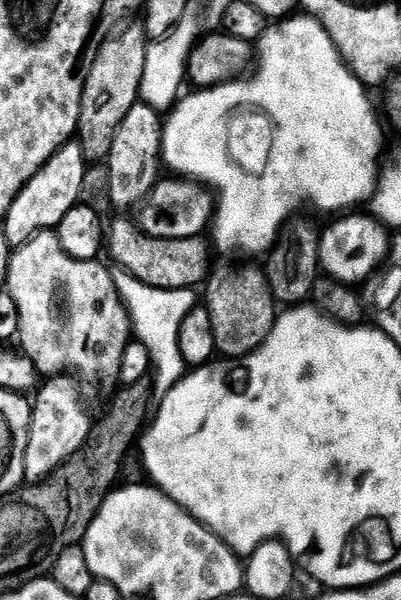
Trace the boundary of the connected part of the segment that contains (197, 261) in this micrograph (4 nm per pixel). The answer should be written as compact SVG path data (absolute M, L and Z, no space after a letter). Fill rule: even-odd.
M130 218L117 222L107 237L107 251L110 251L113 263L135 275L140 282L159 290L194 290L202 286L213 265L209 245L212 251L210 240L203 235L183 240L155 239L137 228L136 222Z

